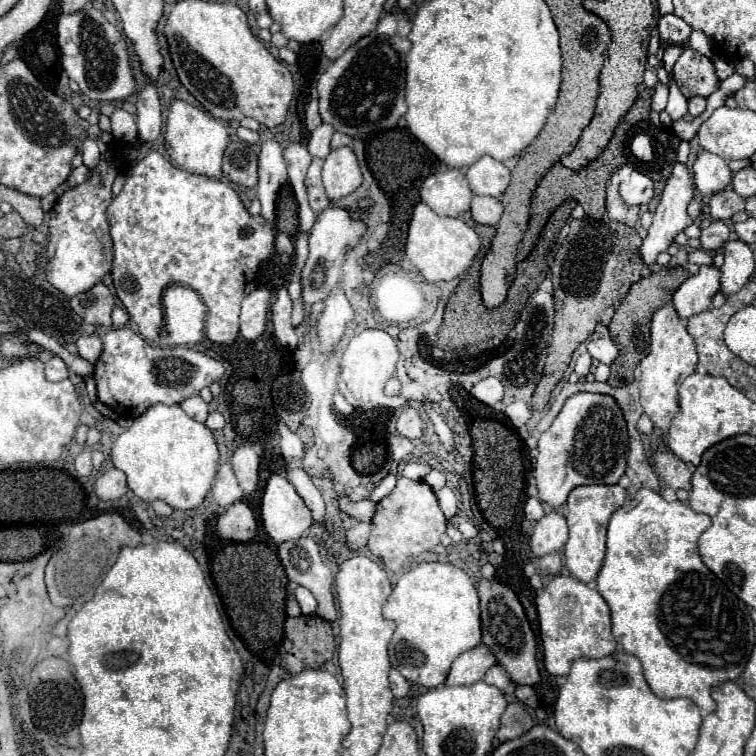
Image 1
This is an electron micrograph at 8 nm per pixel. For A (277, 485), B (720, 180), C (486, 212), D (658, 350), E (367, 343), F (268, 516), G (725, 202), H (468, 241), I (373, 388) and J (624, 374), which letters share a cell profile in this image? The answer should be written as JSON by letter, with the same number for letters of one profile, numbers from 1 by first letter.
{"A":1,"B":2,"C":3,"D":4,"E":5,"F":1,"G":6,"H":7,"I":5,"J":8}

